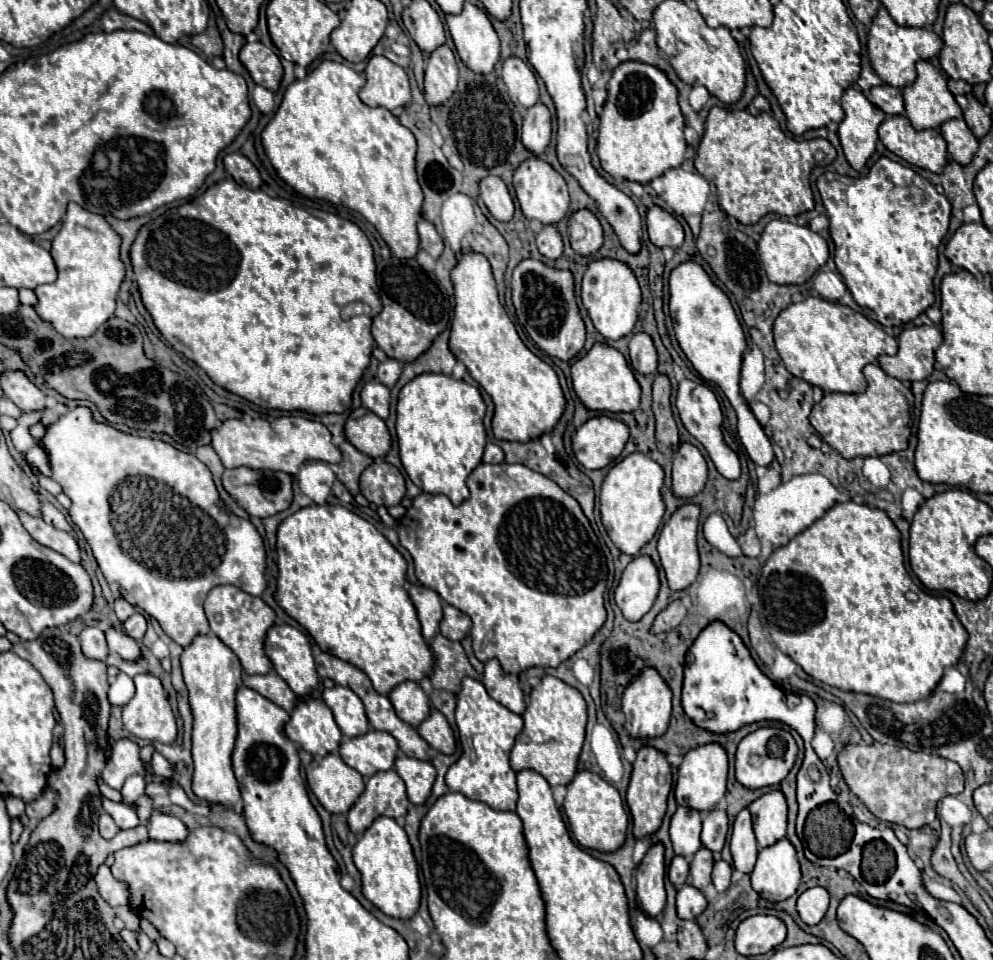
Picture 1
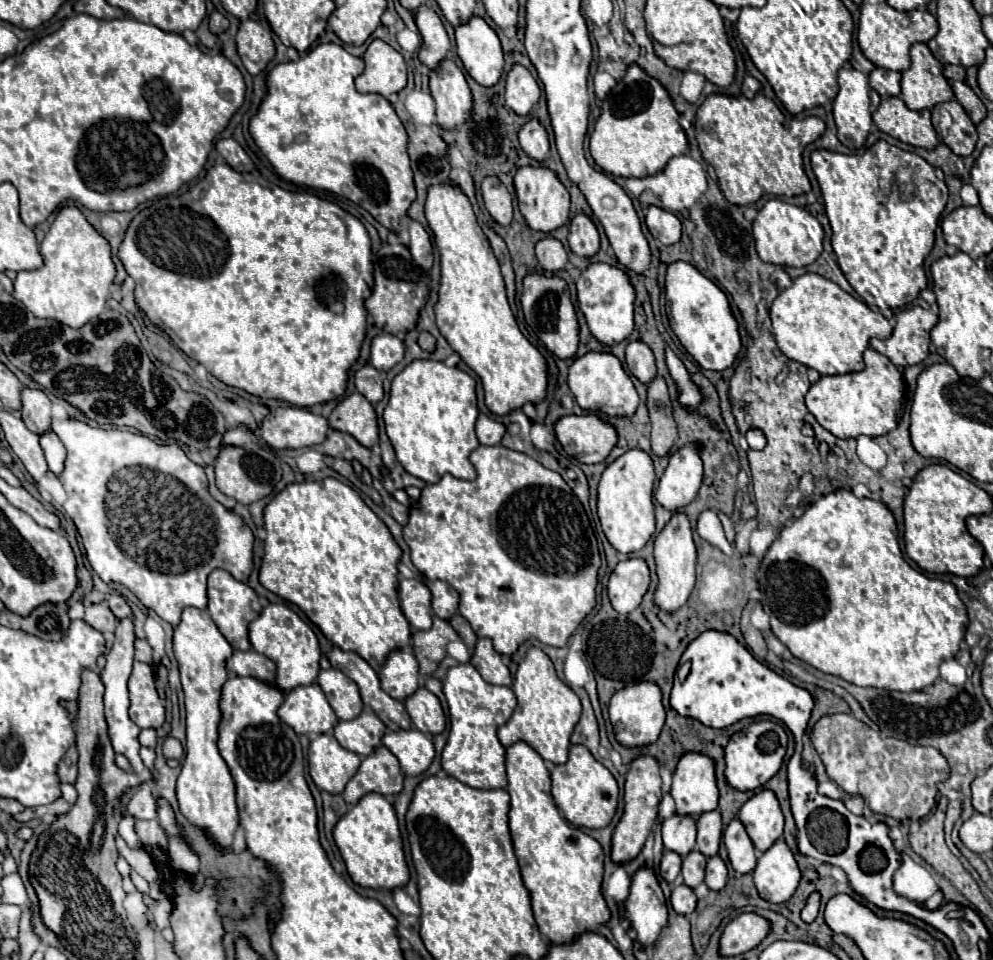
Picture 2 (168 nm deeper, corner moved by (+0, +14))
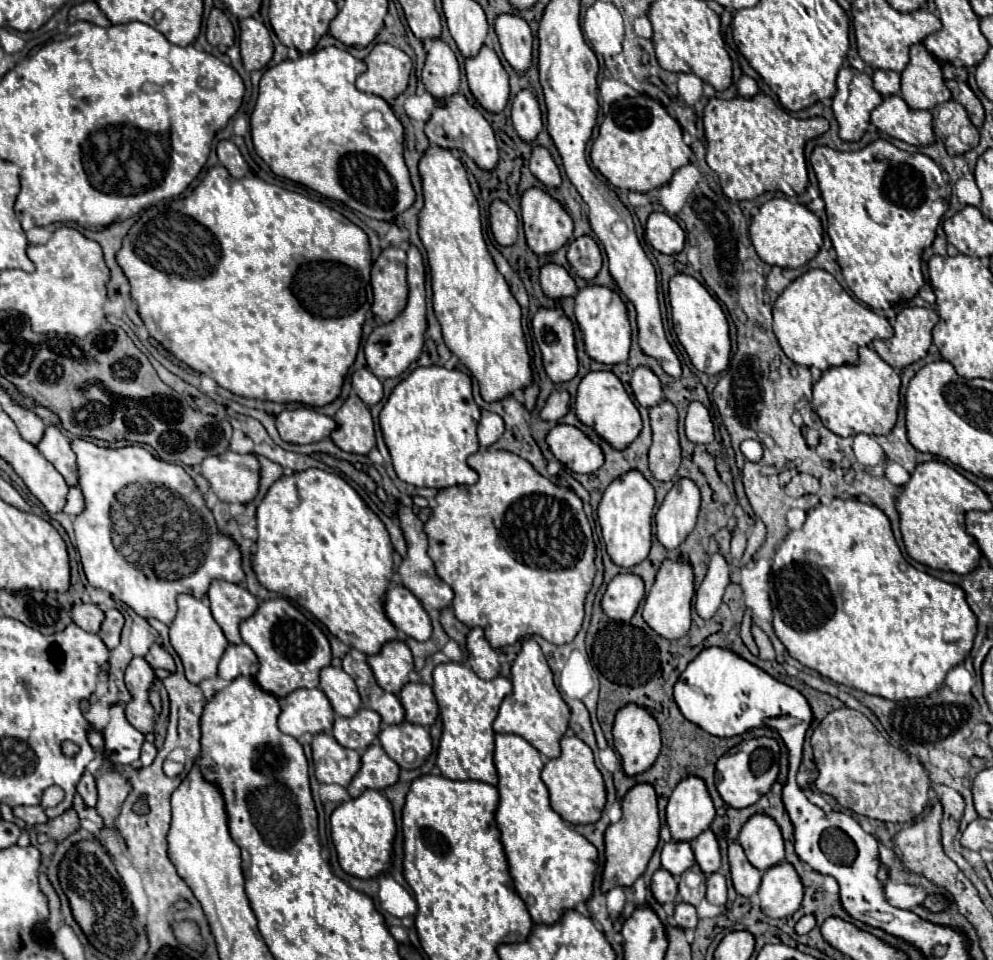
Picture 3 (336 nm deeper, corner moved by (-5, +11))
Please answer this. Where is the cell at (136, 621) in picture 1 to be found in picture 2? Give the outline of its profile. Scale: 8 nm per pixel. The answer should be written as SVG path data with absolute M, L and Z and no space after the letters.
M128 617L128 619L122 619L116 627L116 641L114 641L110 653L106 655L106 667L104 667L100 677L102 677L102 683L106 687L106 691L104 691L104 717L108 723L108 735L110 735L112 747L116 753L122 753L132 763L132 769L136 773L142 773L144 765L142 765L142 759L138 755L138 751L140 751L140 743L138 743L140 727L136 723L132 723L128 717L130 699L128 699L126 683L128 683L130 673L132 673L132 657L134 657L134 629L132 629L132 619Z

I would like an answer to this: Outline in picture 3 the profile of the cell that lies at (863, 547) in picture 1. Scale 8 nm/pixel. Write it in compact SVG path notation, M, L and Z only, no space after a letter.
M833 498L829 504L819 504L813 510L807 512L807 520L799 530L791 530L785 540L781 542L781 546L777 548L775 556L773 556L773 572L771 572L771 606L773 606L773 630L775 636L785 644L787 652L799 660L803 666L819 672L821 676L831 678L837 684L849 686L849 688L857 688L863 690L867 694L875 694L887 700L905 700L905 698L921 698L921 696L929 696L933 690L937 690L947 672L961 664L965 660L965 656L969 654L971 646L973 646L973 638L977 634L977 618L971 612L971 608L965 602L965 592L959 586L947 584L939 578L933 578L927 572L921 572L913 566L907 564L907 560L903 558L893 530L891 530L891 522L885 516L883 510L879 510L873 504L865 504L857 498Z

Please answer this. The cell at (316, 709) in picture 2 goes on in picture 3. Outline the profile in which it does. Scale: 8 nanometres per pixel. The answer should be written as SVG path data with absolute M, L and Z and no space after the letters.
M295 690L283 700L279 714L279 728L293 738L303 734L329 734L333 728L335 712L329 698L319 690Z

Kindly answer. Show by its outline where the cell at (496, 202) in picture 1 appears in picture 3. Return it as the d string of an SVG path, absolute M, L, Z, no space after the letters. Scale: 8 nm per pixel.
M495 200L489 208L489 214L491 214L489 222L495 234L495 240L501 246L511 246L517 240L517 228L519 228L517 214L503 200Z

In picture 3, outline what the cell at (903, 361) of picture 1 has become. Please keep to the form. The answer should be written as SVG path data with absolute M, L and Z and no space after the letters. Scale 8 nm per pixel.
M905 308L895 322L895 334L889 340L875 340L875 352L893 368L905 366L927 356L931 346L931 330L939 322L939 314L929 308Z

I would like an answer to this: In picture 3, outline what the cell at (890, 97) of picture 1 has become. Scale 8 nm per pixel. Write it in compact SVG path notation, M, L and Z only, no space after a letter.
M875 70L873 74L873 88L881 96L893 96L901 90L901 74L891 70Z

